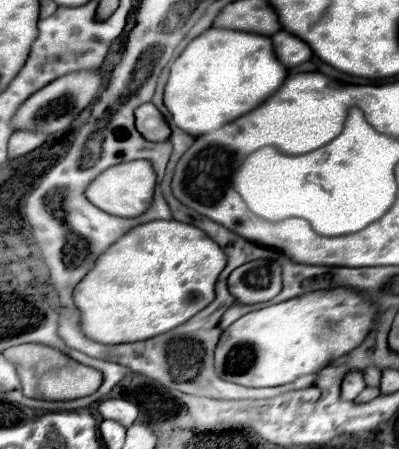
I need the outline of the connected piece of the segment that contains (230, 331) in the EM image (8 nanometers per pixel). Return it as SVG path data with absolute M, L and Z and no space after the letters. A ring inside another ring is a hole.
M333 288L333 290L319 290L305 296L297 296L293 300L285 300L281 304L265 306L261 310L249 312L237 322L233 322L223 334L215 348L215 372L229 382L241 386L281 386L293 382L299 376L315 374L325 368L337 356L347 354L349 350L357 348L359 342L367 336L373 328L375 308L367 302L361 294L349 288Z

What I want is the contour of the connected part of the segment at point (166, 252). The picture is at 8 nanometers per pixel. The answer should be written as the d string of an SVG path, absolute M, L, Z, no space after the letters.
M153 220L131 228L103 252L91 272L75 286L73 302L81 312L83 334L101 344L139 342L177 328L209 306L215 298L215 282L227 264L227 256L203 230L177 220Z

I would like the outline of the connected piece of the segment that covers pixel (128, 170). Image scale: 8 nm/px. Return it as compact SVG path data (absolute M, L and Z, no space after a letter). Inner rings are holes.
M133 160L133 162L121 162L115 164L113 168L107 168L105 172L101 172L87 188L85 188L85 196L91 204L95 204L99 210L113 214L113 216L123 216L123 218L131 218L131 216L139 216L143 214L151 200L153 200L153 188L155 188L155 172L149 164L149 160Z

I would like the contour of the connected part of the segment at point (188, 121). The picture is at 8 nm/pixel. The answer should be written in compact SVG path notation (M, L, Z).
M209 28L191 40L181 56L171 64L163 104L177 128L191 136L201 136L257 108L273 92L277 92L285 74L287 70L273 56L269 36Z

